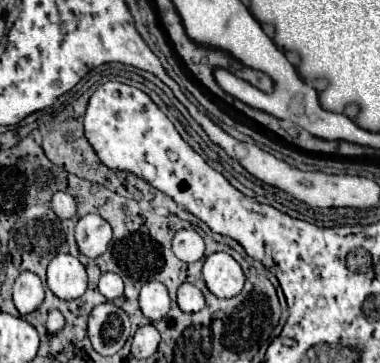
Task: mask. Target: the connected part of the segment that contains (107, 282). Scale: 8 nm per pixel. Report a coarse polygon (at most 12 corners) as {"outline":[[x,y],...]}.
{"outline":[[106,272],[100,276],[98,288],[106,300],[122,296],[122,278]]}

